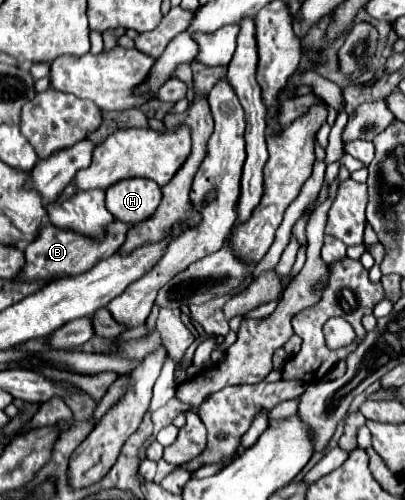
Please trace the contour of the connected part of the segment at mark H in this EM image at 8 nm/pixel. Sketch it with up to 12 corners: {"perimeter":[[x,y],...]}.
{"perimeter":[[146,178],[122,180],[106,192],[116,220],[136,226],[162,200]]}

